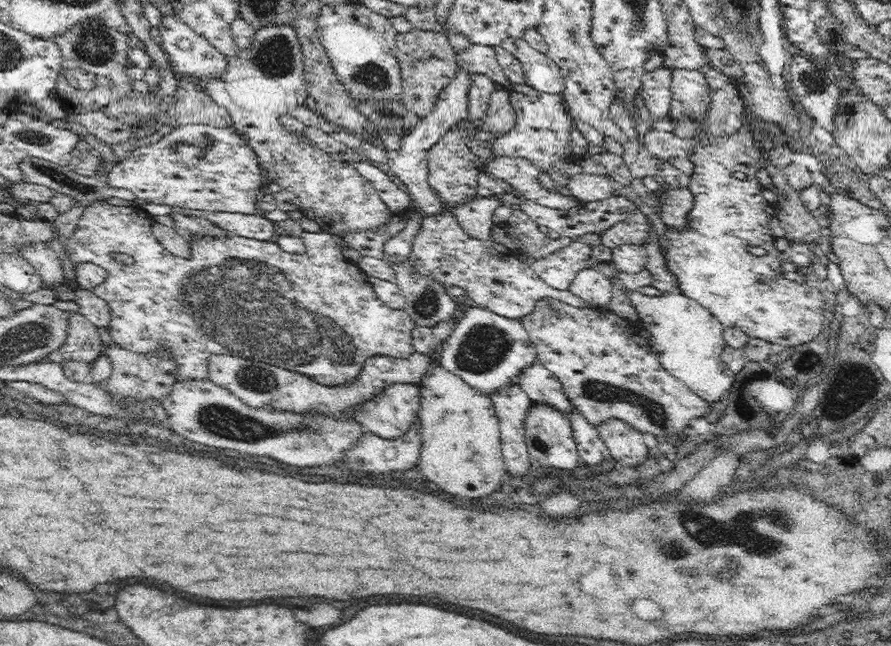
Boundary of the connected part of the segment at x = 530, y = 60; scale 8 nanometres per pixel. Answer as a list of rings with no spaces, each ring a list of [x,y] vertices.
[[[506,36],[499,47],[520,61],[526,73],[526,84],[550,94],[563,91],[565,80],[561,68],[547,53],[534,50],[522,37]]]

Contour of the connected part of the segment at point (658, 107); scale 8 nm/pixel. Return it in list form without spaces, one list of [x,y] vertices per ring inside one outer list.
[[[666,64],[645,71],[642,77],[643,97],[651,118],[664,118],[670,109],[672,68]]]

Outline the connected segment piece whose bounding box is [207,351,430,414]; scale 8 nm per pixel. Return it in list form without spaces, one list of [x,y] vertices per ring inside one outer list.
[[[414,351],[406,359],[390,355],[374,355],[364,362],[360,374],[345,385],[332,386],[317,382],[300,371],[268,365],[262,360],[237,358],[229,353],[214,352],[208,356],[207,378],[214,384],[227,388],[252,406],[268,406],[274,409],[288,409],[298,412],[304,408],[323,409],[323,412],[344,412],[348,404],[358,404],[374,396],[376,392],[387,390],[391,384],[404,383],[419,386],[422,377],[428,372],[430,359]]]

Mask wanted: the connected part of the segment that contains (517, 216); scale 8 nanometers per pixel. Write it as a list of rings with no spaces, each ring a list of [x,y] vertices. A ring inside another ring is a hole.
[[[510,210],[509,219],[505,222],[513,235],[518,239],[519,248],[527,252],[533,259],[546,256],[550,252],[557,252],[568,246],[572,238],[560,236],[551,239],[542,234],[537,225],[523,210]]]

